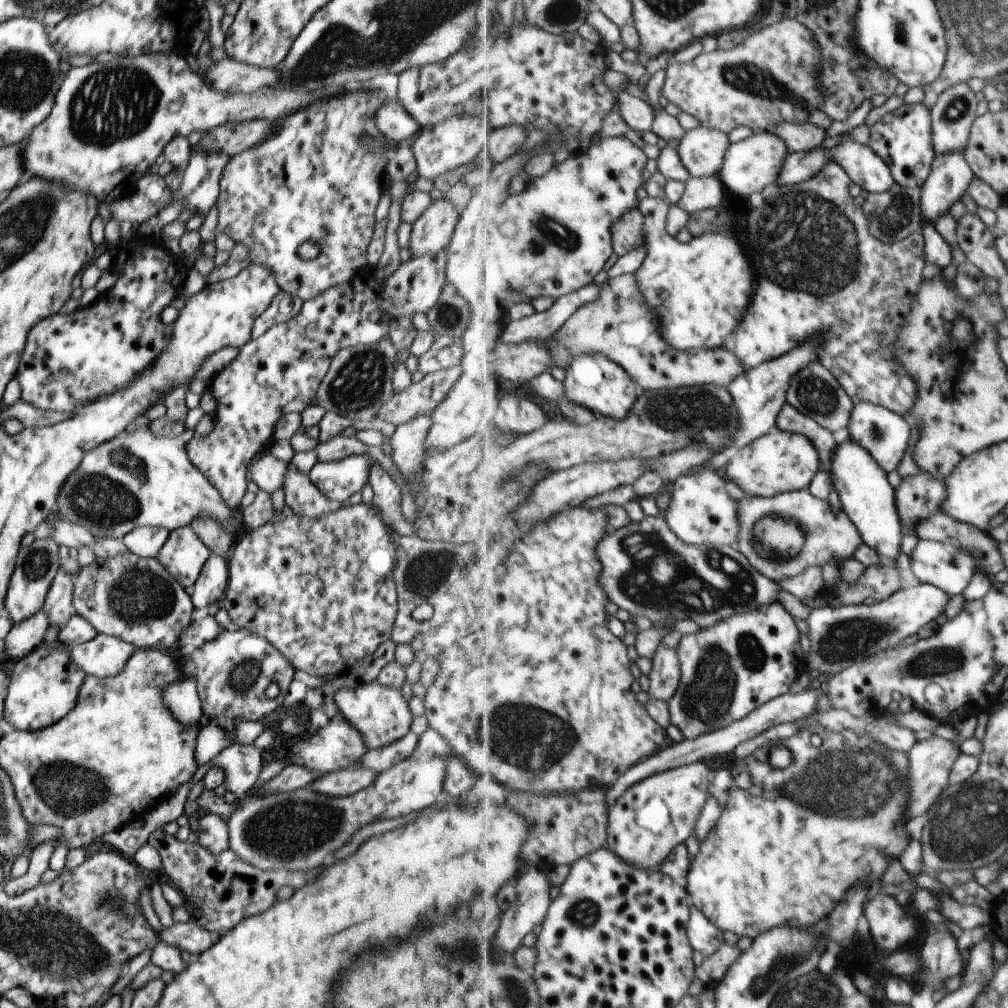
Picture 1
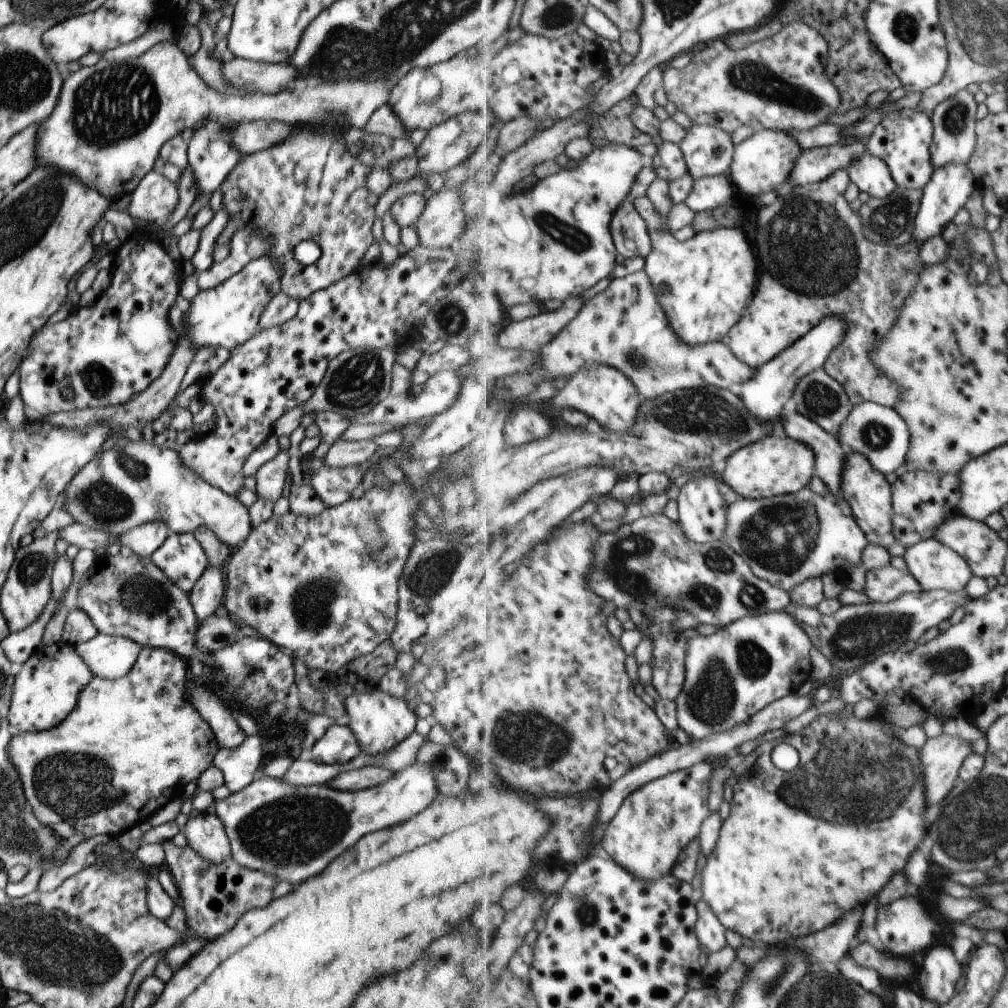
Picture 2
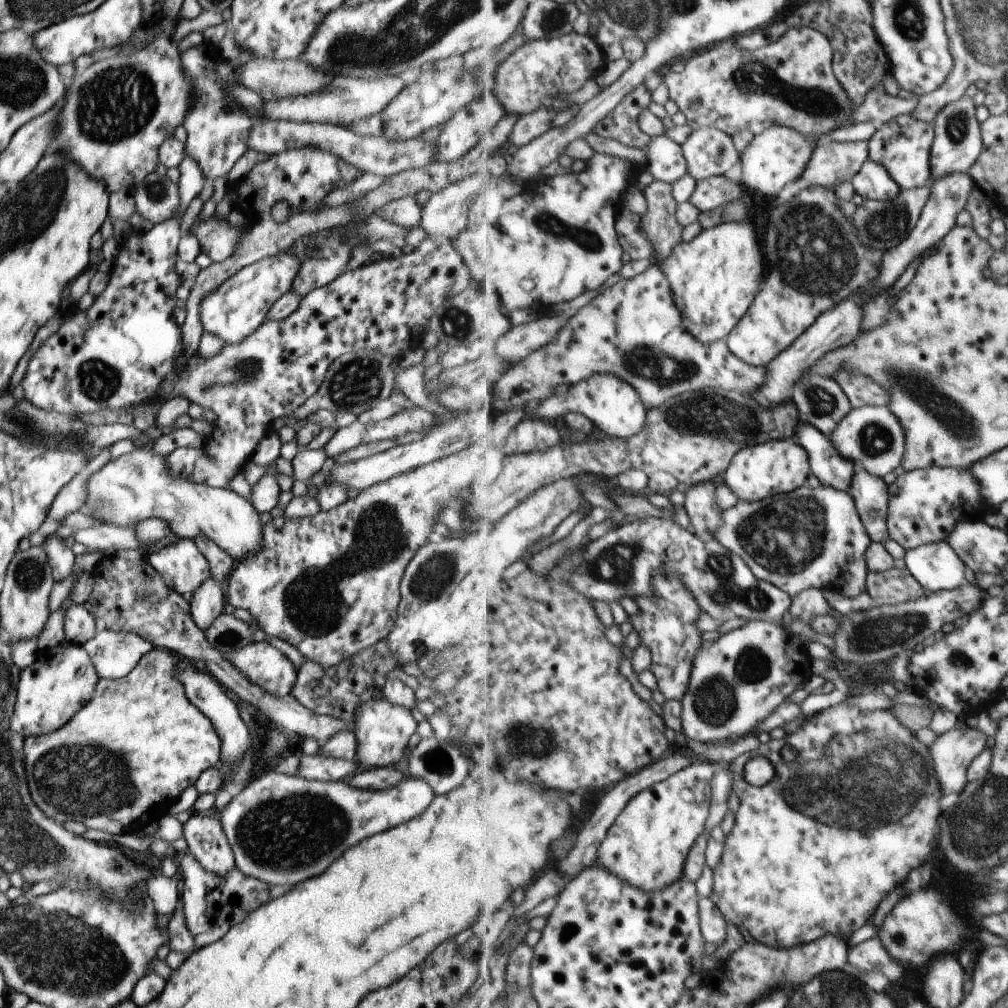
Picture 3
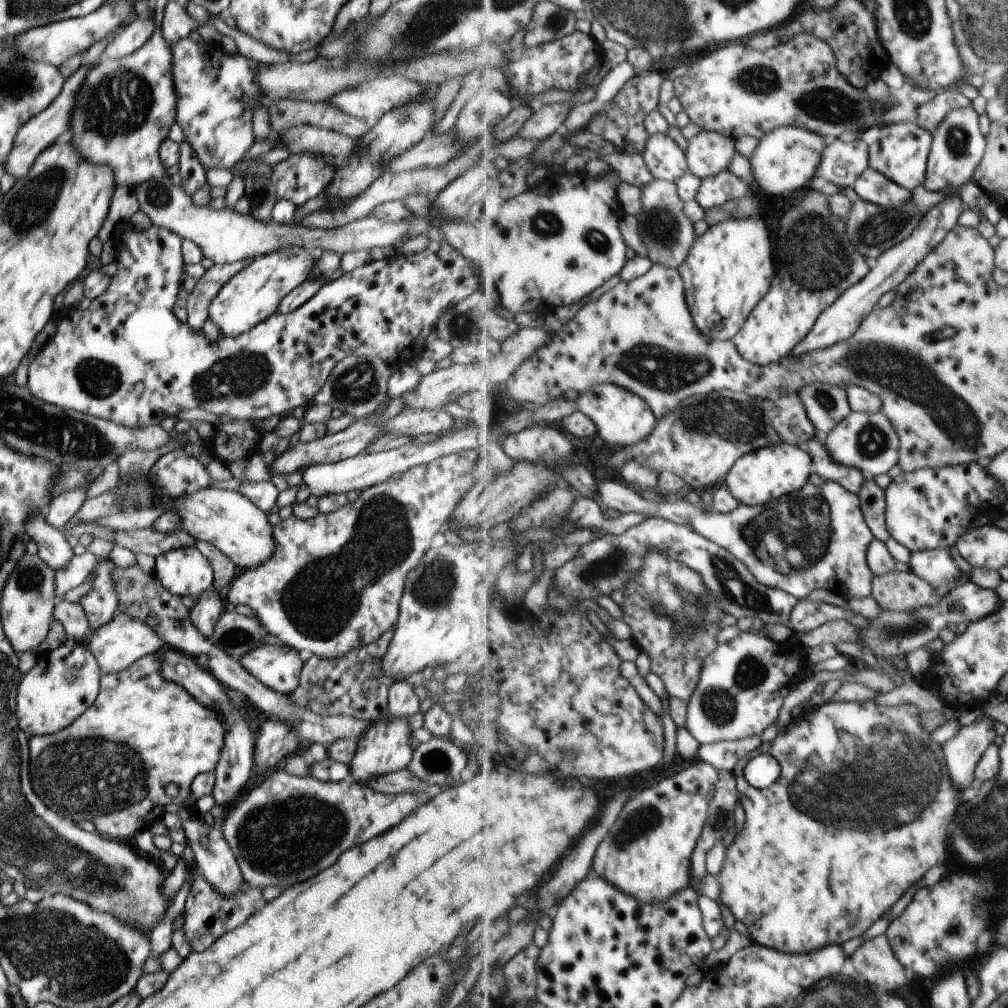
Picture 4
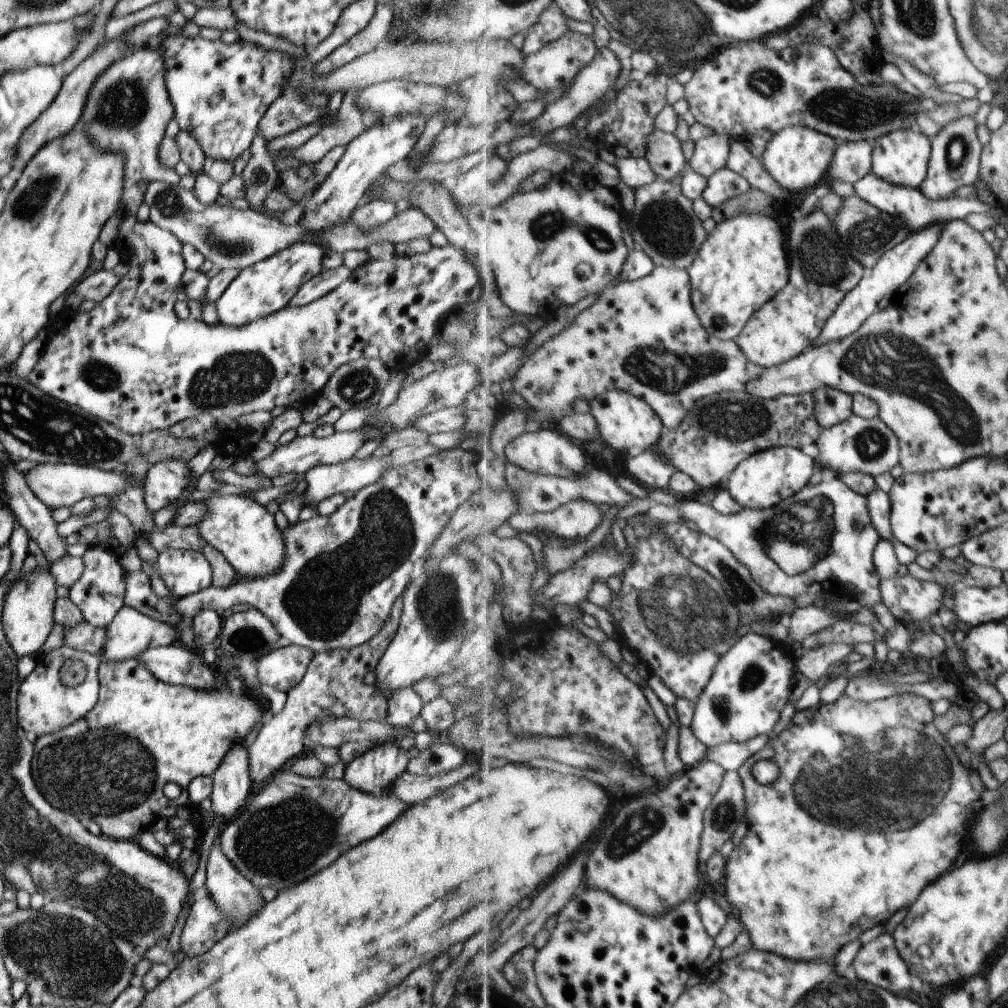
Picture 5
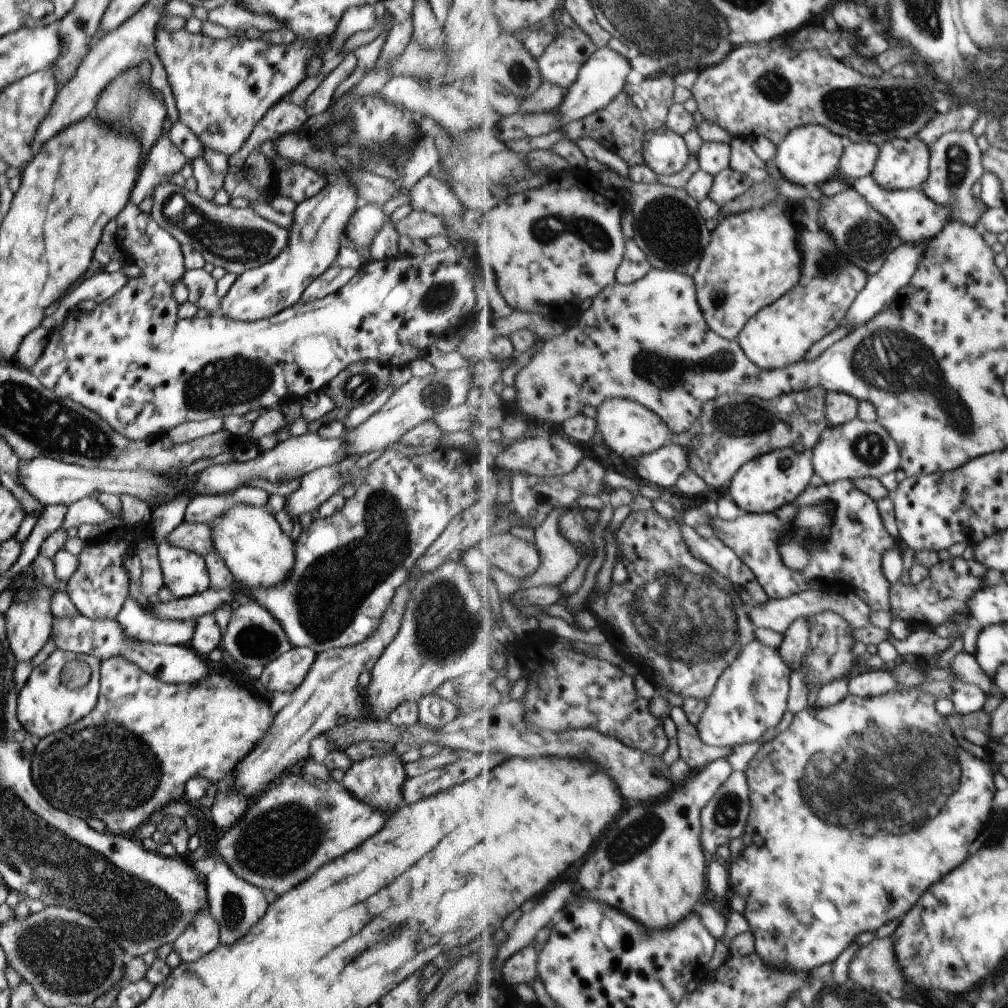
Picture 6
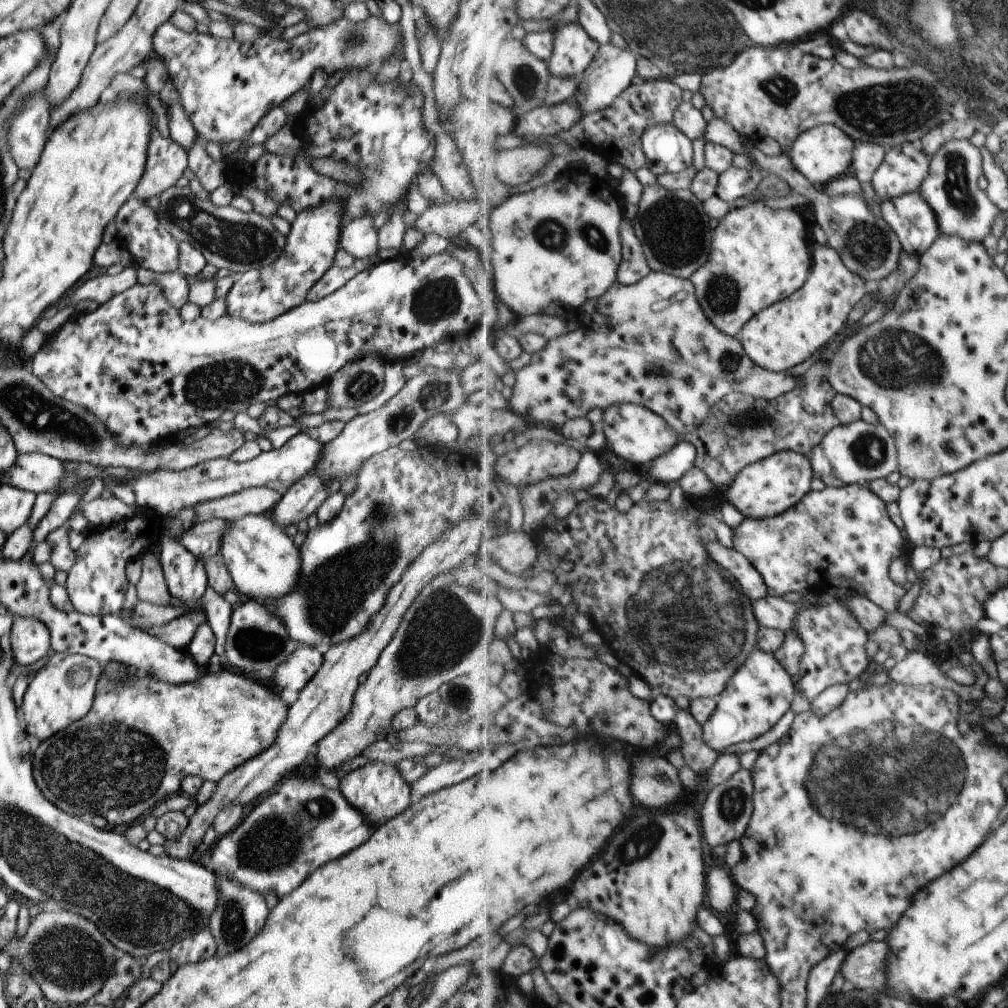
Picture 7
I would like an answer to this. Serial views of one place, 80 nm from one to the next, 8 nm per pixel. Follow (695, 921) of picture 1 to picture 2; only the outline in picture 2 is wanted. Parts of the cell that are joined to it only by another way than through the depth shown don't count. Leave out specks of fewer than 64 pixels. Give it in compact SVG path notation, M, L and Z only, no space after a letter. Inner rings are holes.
M699 899L696 905L698 908L696 934L700 938L702 946L713 953L723 950L727 946L725 934L729 933L729 929L705 899Z

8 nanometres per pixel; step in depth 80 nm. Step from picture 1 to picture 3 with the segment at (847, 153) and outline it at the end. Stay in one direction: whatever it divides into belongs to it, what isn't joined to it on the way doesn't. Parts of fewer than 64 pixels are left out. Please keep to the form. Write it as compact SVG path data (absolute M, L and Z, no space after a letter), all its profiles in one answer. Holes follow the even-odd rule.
M871 160L863 165L851 183L856 194L864 200L892 201L897 199L902 191L888 170L882 164Z

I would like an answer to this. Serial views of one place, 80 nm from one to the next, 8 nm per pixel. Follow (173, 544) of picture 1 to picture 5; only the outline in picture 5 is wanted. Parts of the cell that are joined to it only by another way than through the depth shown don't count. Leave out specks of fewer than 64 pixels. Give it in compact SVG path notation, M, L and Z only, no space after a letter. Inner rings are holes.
M166 548L157 553L155 569L174 599L211 585L211 569L199 551Z

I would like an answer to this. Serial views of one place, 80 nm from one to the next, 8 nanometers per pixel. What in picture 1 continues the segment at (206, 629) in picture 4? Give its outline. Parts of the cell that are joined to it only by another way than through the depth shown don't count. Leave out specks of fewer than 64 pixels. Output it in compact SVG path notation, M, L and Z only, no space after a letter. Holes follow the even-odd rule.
M211 553L207 557L197 580L188 592L193 609L205 608L224 595L228 579L226 562L227 556L222 557Z

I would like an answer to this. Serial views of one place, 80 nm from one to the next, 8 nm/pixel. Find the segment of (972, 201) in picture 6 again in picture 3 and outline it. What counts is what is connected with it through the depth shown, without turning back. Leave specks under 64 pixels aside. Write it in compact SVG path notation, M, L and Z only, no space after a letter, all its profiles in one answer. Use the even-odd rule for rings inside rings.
M969 96L945 107L934 120L935 138L931 168L933 182L953 173L968 173L984 151L982 126L977 120L977 106Z

